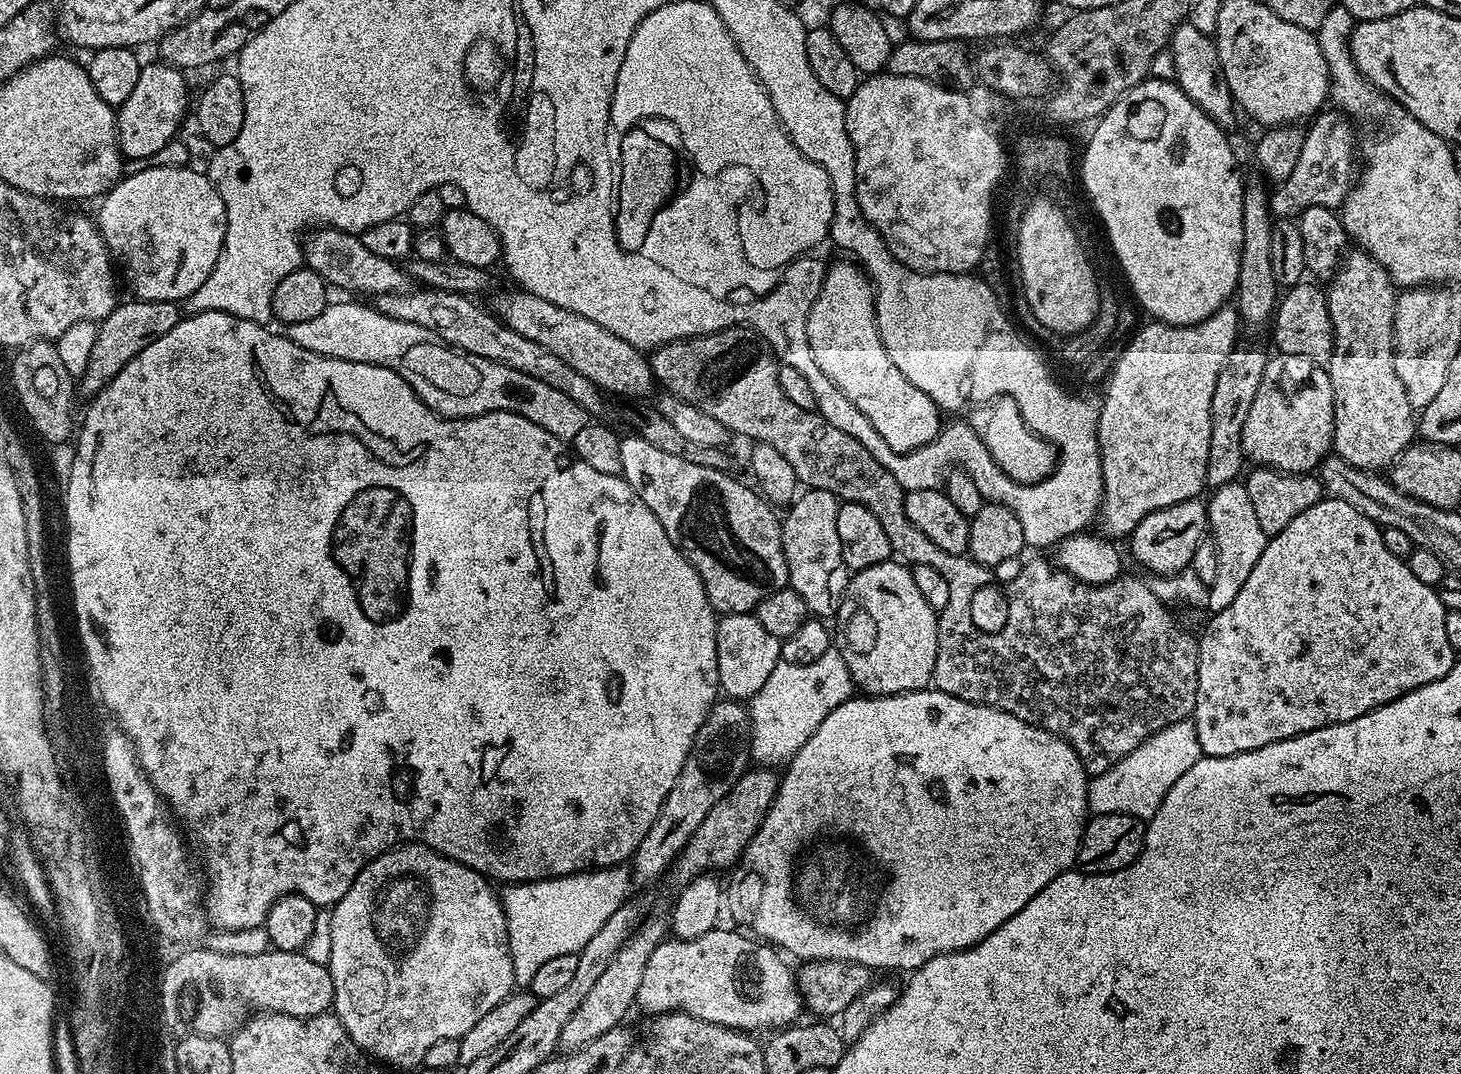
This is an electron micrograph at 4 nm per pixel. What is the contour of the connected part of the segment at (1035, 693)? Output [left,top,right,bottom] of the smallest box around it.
[650,326,1200,777]

